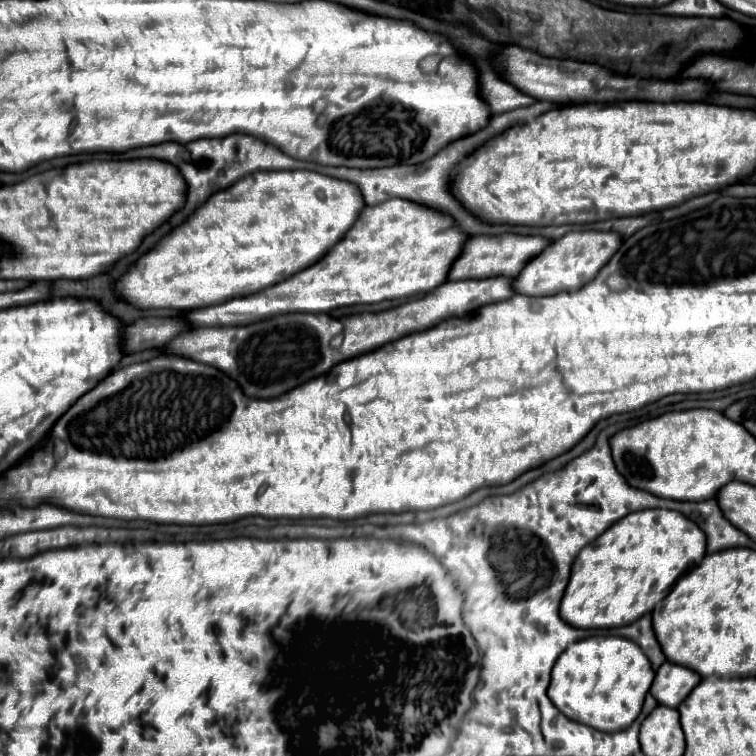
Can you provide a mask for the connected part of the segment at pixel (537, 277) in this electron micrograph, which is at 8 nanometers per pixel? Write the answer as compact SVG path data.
M571 231L527 263L515 279L515 291L521 295L555 295L561 291L575 291L595 279L599 269L611 261L619 243L623 243L623 237L615 235L615 231Z

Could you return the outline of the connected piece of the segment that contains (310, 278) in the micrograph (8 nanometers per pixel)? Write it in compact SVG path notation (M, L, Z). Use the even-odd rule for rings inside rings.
M389 199L365 207L347 235L305 271L255 295L231 299L215 307L193 309L185 313L185 317L187 323L195 327L247 325L283 313L327 313L345 305L379 303L429 293L449 281L449 271L467 241L469 235L455 225L455 219L451 219L447 211L431 211L431 207L419 207L417 203L407 203L407 199Z

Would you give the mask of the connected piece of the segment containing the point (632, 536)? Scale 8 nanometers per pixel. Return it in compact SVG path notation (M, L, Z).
M643 509L625 515L611 525L599 539L583 547L573 563L571 579L561 601L561 617L581 629L609 629L633 623L665 597L675 581L705 557L705 533L683 513L671 509Z

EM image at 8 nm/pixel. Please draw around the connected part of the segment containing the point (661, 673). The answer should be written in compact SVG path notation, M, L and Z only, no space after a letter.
M665 661L663 667L659 667L655 681L651 685L651 695L657 699L657 703L667 707L679 707L679 703L689 695L689 691L701 681L701 677L681 665L675 665L671 661Z

